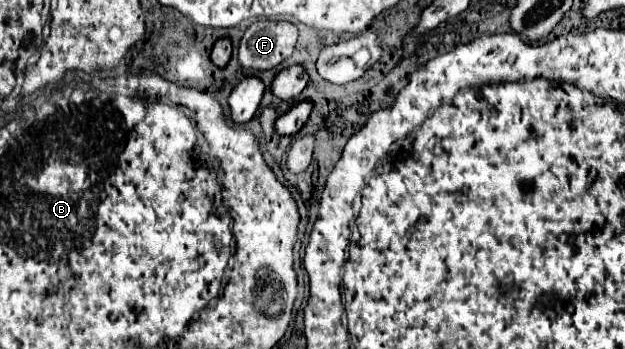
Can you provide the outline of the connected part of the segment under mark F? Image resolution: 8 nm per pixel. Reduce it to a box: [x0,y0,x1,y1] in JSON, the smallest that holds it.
[238,21,298,69]

